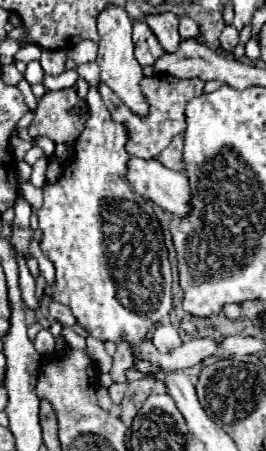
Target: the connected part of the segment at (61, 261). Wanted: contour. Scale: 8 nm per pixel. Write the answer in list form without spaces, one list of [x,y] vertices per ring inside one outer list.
[[[82,63],[82,65],[78,65],[76,71],[78,71],[78,75],[84,77],[84,79],[88,81],[88,85],[90,85],[88,95],[86,95],[86,101],[88,101],[88,107],[90,107],[90,119],[86,121],[86,127],[84,127],[82,135],[80,135],[80,137],[76,139],[76,143],[74,143],[74,159],[68,161],[68,163],[64,165],[62,177],[60,177],[56,183],[46,183],[46,185],[42,187],[42,191],[44,191],[44,205],[42,205],[42,209],[38,211],[38,221],[40,221],[40,229],[42,229],[44,237],[42,237],[40,249],[42,249],[42,253],[54,263],[54,269],[56,269],[56,285],[54,285],[54,287],[48,287],[48,289],[46,289],[46,295],[52,297],[54,301],[60,301],[60,303],[68,305],[68,307],[72,309],[74,317],[78,319],[78,323],[80,323],[92,337],[96,337],[96,339],[100,339],[100,341],[114,341],[114,343],[118,343],[122,337],[126,337],[128,341],[132,341],[132,345],[138,345],[138,343],[146,337],[148,329],[150,329],[154,323],[158,323],[158,321],[162,321],[164,317],[168,317],[170,307],[172,307],[172,269],[170,269],[170,261],[168,261],[168,251],[166,251],[166,245],[164,245],[164,235],[162,235],[158,217],[154,215],[154,209],[152,209],[154,203],[148,201],[148,199],[144,199],[142,195],[134,193],[134,191],[130,189],[130,185],[128,185],[128,179],[126,179],[126,173],[128,173],[128,159],[130,159],[130,155],[128,155],[128,151],[126,151],[128,129],[126,129],[122,123],[112,121],[112,117],[110,117],[110,113],[108,113],[108,109],[106,109],[106,105],[104,105],[104,101],[102,101],[98,89],[96,89],[96,87],[100,85],[100,67],[98,67],[98,63]]]

